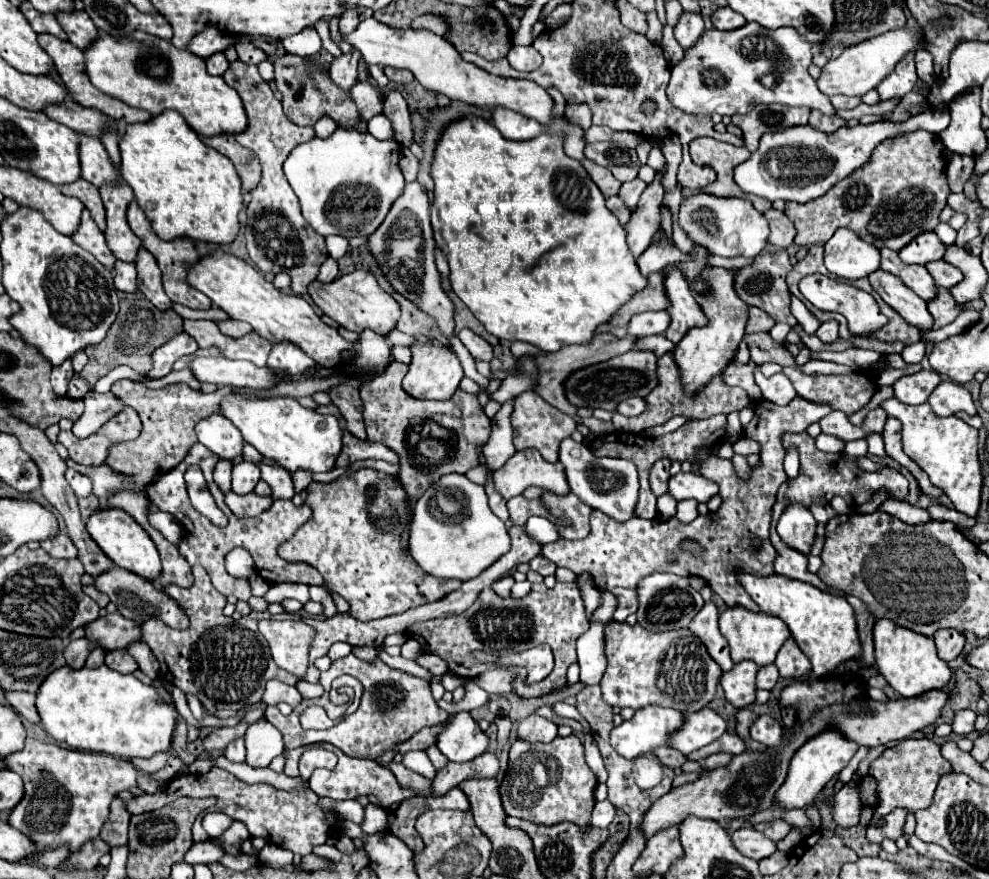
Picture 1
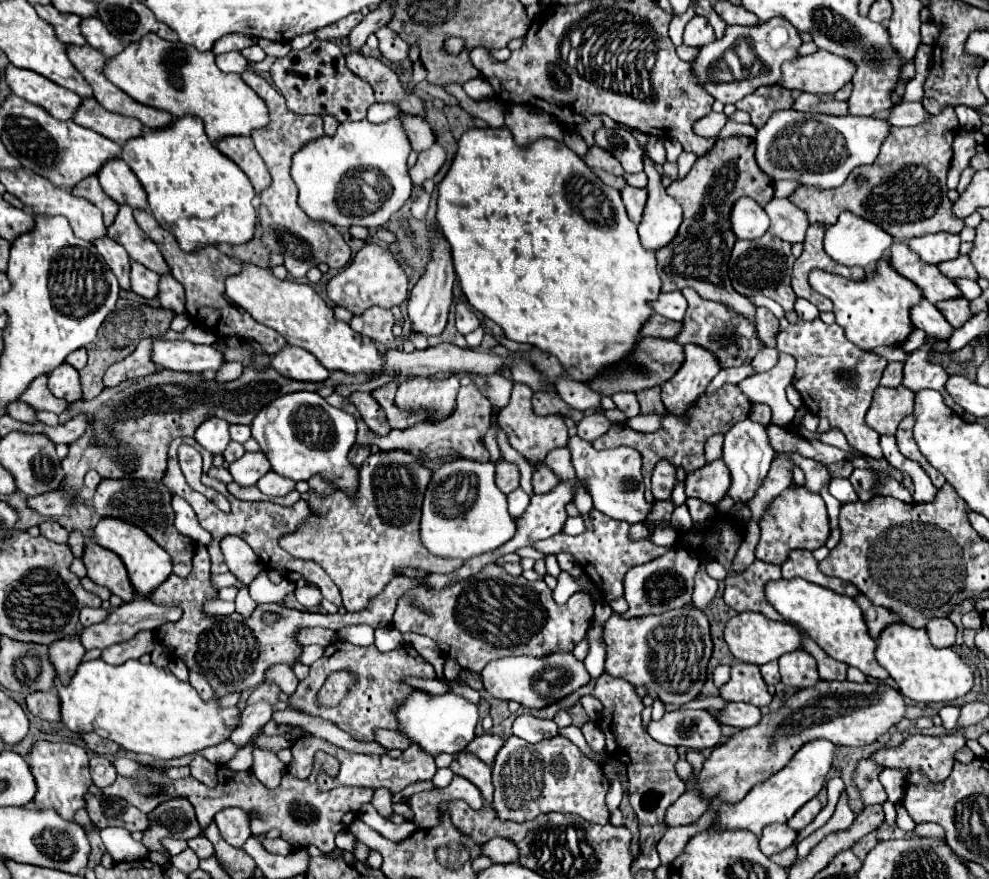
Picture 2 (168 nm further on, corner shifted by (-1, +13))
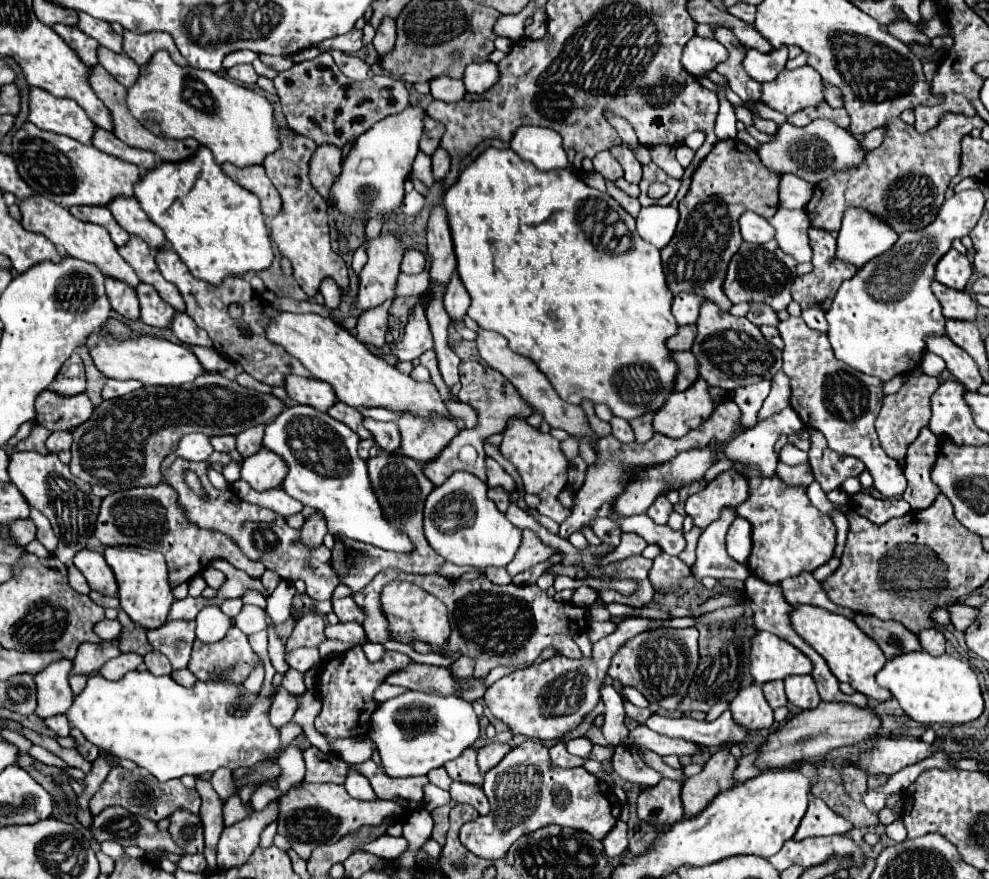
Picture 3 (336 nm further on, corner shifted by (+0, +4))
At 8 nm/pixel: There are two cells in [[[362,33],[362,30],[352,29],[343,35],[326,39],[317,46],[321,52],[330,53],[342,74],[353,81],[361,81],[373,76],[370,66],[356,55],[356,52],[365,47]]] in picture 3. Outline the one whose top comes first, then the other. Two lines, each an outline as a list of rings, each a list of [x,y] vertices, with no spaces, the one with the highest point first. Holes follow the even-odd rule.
[[[352,29],[348,33],[343,35],[337,35],[319,44],[317,47],[321,49],[321,52],[327,52],[327,50],[338,50],[340,52],[346,52],[349,54],[356,54],[360,49],[364,49],[365,44],[362,41],[362,30]]]
[[[327,50],[327,53],[330,53],[330,56],[334,58],[334,62],[342,71],[342,74],[353,81],[361,81],[373,76],[370,66],[357,57],[356,54],[349,54],[338,50]]]

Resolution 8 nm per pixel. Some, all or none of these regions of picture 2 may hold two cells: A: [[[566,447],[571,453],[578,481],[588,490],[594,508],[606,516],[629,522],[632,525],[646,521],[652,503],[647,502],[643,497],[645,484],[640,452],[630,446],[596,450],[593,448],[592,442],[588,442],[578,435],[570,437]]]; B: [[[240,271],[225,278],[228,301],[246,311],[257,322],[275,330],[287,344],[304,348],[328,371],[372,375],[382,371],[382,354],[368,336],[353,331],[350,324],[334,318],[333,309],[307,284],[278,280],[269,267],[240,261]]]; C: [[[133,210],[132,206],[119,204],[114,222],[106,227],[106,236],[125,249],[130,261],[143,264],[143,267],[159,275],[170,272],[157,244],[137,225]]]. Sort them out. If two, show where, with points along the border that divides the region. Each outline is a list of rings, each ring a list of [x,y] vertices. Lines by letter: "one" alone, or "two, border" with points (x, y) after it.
A: one
B: one
C: one

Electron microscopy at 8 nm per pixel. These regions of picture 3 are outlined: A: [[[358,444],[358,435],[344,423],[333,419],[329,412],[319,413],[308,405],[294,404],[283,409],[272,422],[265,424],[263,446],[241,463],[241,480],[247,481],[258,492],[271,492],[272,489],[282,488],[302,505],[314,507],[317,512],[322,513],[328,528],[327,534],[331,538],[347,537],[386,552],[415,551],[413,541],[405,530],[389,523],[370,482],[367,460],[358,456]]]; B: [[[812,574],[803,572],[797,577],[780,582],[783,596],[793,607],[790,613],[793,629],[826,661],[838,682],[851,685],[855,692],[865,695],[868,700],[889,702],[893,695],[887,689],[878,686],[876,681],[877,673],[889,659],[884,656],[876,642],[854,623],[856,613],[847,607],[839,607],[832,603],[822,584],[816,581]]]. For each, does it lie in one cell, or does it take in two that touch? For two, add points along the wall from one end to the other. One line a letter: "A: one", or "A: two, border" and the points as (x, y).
A: two, border (263, 446), (277, 453), (287, 466), (288, 471), (281, 485), (282, 487)
B: two, border (793, 608), (801, 604), (809, 604), (825, 608), (852, 620)

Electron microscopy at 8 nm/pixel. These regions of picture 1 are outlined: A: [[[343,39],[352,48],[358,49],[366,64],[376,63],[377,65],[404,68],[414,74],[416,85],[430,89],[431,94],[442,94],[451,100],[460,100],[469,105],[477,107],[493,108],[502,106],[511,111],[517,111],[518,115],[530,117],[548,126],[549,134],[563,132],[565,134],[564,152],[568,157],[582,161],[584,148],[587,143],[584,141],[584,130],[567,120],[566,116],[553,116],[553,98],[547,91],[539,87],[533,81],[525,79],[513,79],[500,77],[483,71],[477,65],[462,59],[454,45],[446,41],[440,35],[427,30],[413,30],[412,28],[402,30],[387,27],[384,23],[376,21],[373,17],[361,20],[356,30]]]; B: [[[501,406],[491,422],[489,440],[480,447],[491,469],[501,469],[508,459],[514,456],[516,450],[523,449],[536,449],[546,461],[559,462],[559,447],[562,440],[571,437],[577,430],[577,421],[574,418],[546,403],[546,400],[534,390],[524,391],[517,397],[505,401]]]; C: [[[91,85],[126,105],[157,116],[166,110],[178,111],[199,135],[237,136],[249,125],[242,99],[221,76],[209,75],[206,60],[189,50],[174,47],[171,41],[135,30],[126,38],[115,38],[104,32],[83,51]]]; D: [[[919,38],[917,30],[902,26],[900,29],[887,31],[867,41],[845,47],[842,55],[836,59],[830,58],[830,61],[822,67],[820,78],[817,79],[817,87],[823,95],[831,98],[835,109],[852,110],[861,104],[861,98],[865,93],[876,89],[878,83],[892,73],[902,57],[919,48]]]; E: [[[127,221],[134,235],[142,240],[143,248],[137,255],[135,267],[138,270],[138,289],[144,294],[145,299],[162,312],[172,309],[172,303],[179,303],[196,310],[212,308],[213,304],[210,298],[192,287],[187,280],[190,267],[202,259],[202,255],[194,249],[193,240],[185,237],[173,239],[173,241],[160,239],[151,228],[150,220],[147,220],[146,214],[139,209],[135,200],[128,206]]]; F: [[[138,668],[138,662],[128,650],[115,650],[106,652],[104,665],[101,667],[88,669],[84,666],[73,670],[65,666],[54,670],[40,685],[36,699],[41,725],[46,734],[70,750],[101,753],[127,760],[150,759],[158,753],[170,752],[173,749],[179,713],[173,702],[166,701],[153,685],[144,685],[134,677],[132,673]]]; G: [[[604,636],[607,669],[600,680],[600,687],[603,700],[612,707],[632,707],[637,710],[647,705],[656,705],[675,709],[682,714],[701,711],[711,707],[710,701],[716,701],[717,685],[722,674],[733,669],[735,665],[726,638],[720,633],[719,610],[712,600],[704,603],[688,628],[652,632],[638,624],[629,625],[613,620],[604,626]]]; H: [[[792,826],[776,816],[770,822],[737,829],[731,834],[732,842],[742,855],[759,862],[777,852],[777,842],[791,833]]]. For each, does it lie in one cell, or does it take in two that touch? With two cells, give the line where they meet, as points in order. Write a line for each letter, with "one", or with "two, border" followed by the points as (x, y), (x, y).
A: one
B: two, border (515, 398), (510, 413), (510, 426), (512, 430), (512, 443), (517, 449)
C: one
D: two, border (830, 97), (833, 94), (859, 95), (861, 97)
E: two, border (143, 248), (155, 260), (161, 274), (162, 288), (172, 302)
F: two, border (104, 664), (121, 673), (131, 674)
G: two, border (689, 628), (705, 646), (706, 651), (723, 672)
H: two, border (754, 827), (765, 834), (776, 842)

